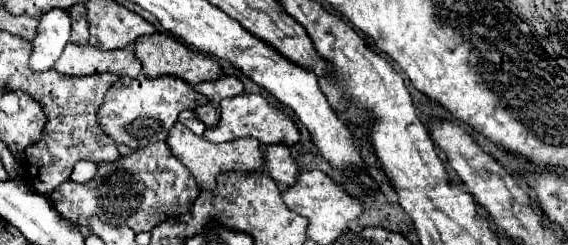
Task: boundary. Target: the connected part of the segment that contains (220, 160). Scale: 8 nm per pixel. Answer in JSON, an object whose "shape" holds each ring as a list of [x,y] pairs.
{"shape":[[[176,122],[174,128],[170,130],[168,136],[168,146],[170,152],[184,162],[184,166],[194,174],[198,186],[202,190],[214,190],[216,188],[216,176],[220,172],[228,172],[228,170],[242,170],[242,172],[256,172],[264,166],[264,154],[262,152],[262,144],[254,138],[238,138],[234,142],[226,142],[226,144],[212,144],[208,140],[204,140],[202,136],[194,136],[194,132],[190,132],[190,128],[186,128],[184,124]]]}

